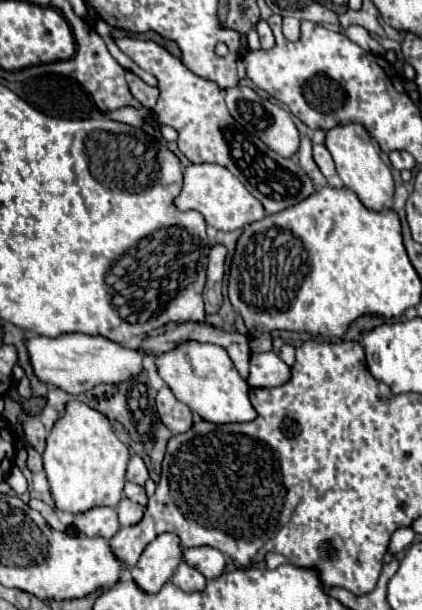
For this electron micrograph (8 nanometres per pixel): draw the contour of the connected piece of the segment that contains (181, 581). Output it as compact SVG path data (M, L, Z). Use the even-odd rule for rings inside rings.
M181 561L171 577L171 583L175 583L183 591L201 591L201 589L205 589L207 579L203 577L203 573L199 573L197 569L193 569L185 561Z

